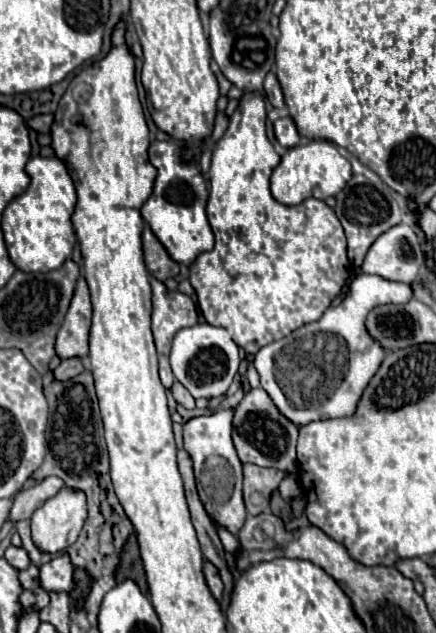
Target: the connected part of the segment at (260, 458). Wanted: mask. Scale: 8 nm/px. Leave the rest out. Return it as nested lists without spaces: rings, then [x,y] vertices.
[[[263,388],[249,390],[233,414],[233,444],[241,462],[271,466],[277,470],[285,470],[287,474],[297,474],[297,426],[287,420],[271,402]]]

